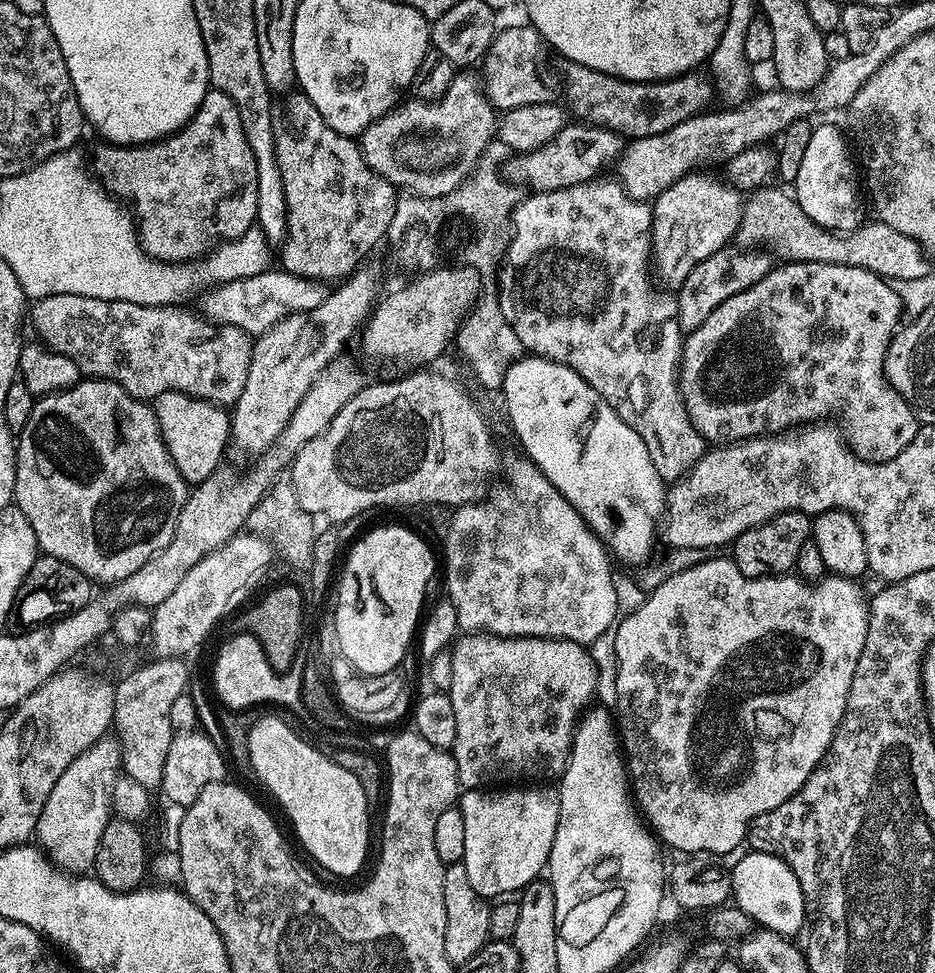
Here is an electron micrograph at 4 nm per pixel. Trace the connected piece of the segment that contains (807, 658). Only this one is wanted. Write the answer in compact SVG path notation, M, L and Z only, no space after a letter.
M733 559L702 562L665 578L645 595L644 604L638 606L638 610L627 613L615 625L616 637L612 640L616 651L614 720L630 777L630 791L643 819L665 845L668 843L680 852L732 852L740 843L745 843L748 825L754 818L780 806L802 787L828 752L836 727L844 717L850 682L854 682L854 670L867 629L868 604L855 579L831 574L819 582L807 582L795 574L747 576L738 570Z

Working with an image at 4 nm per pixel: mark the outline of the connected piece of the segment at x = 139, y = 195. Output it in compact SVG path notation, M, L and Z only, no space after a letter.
M212 88L206 98L202 98L202 106L198 106L188 125L179 128L173 136L153 140L150 144L117 146L105 143L103 147L96 152L95 173L113 193L122 198L129 196L136 203L134 216L138 221L140 244L149 256L165 262L184 262L196 254L191 252L236 239L256 224L258 166L250 142L246 142L238 106L234 106L230 94Z

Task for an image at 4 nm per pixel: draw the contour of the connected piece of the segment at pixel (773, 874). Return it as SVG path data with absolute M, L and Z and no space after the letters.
M747 851L730 870L732 877L732 898L735 905L750 914L752 920L767 931L781 936L795 937L795 933L805 925L807 912L802 898L798 878L786 862L776 855L765 852Z

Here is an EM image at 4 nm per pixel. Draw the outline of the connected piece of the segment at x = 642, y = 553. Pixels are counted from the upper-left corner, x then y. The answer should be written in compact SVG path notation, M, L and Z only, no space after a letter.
M525 355L506 370L502 389L508 420L520 439L523 455L532 460L550 478L550 482L564 495L566 502L578 510L593 534L617 561L644 566L653 559L652 547L658 540L658 525L666 512L666 481L654 470L646 442L570 366L562 366L541 356Z

